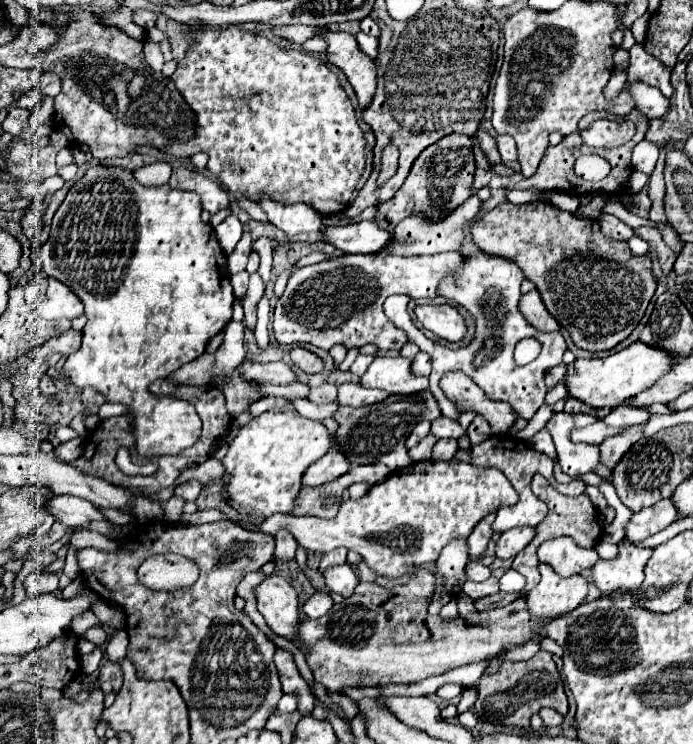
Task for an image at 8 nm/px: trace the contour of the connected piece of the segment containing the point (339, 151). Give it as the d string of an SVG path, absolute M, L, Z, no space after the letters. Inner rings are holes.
M235 26L225 28L225 30L205 30L205 32L189 28L189 32L191 32L191 44L187 48L185 58L177 64L177 70L173 72L171 80L175 82L177 90L181 92L181 96L187 100L187 104L195 112L195 136L187 142L171 142L167 146L161 146L159 150L165 154L171 154L171 156L177 156L177 158L191 158L197 152L207 152L209 154L209 170L229 188L229 192L245 196L251 202L259 202L261 196L269 196L271 200L285 204L285 206L295 204L295 202L303 202L323 216L343 212L349 206L353 190L357 186L357 180L365 168L365 138L363 138L363 132L355 120L355 110L353 110L345 90L341 88L335 72L331 72L331 68L325 62L321 62L313 56L307 56L305 52L301 52L297 48L283 48L261 34L245 32ZM297 124L313 124L313 128L297 130Z

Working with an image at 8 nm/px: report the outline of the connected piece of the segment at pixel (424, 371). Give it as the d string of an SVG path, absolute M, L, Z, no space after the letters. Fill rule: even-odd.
M419 352L415 358L413 358L413 374L421 374L421 376L429 376L429 372L432 370L431 358L425 354L425 352Z

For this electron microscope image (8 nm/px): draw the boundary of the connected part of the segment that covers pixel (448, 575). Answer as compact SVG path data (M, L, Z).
M451 540L437 558L437 572L445 578L445 590L449 590L453 596L461 592L463 582L467 580L465 576L467 558L469 558L467 540Z

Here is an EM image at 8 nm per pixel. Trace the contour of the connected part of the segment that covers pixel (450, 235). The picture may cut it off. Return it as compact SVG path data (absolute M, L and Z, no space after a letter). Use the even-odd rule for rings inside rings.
M471 196L459 208L455 208L455 212L451 212L449 216L439 218L439 220L431 220L431 218L427 220L425 216L409 216L395 228L395 236L399 236L399 240L403 240L403 244L395 244L395 248L391 248L391 252L381 252L381 254L419 256L419 254L437 254L437 252L447 252L447 250L459 250L461 242L463 242L463 230L477 216L479 210L481 210L481 200L477 196Z

